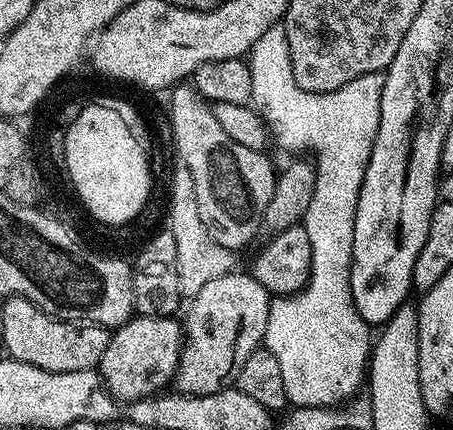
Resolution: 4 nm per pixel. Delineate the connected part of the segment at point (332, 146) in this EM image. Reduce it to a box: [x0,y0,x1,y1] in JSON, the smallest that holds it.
[250,25,384,409]

